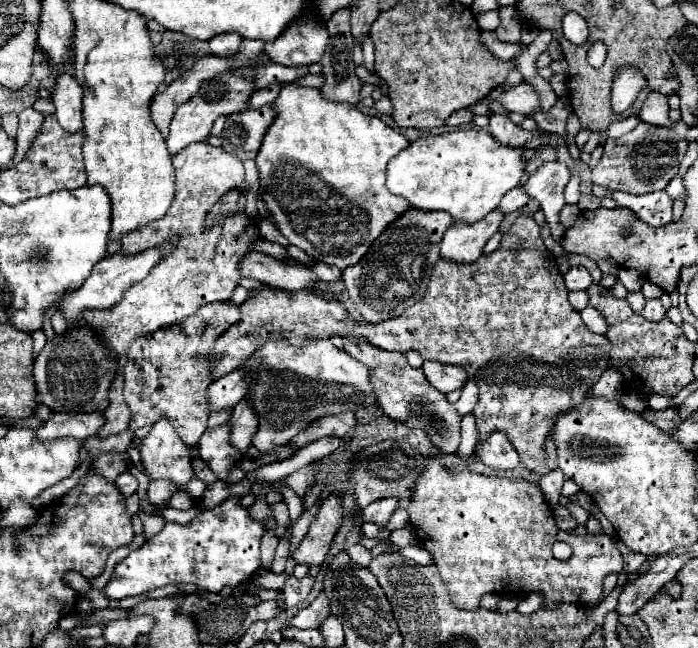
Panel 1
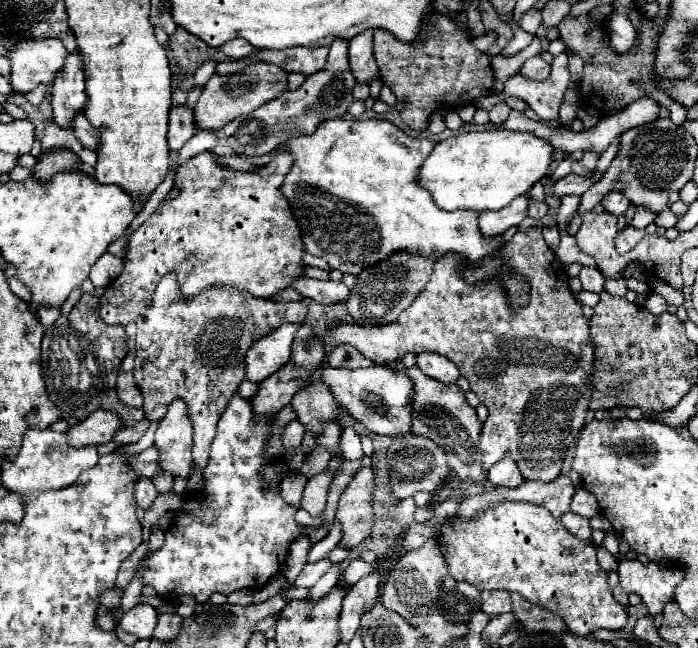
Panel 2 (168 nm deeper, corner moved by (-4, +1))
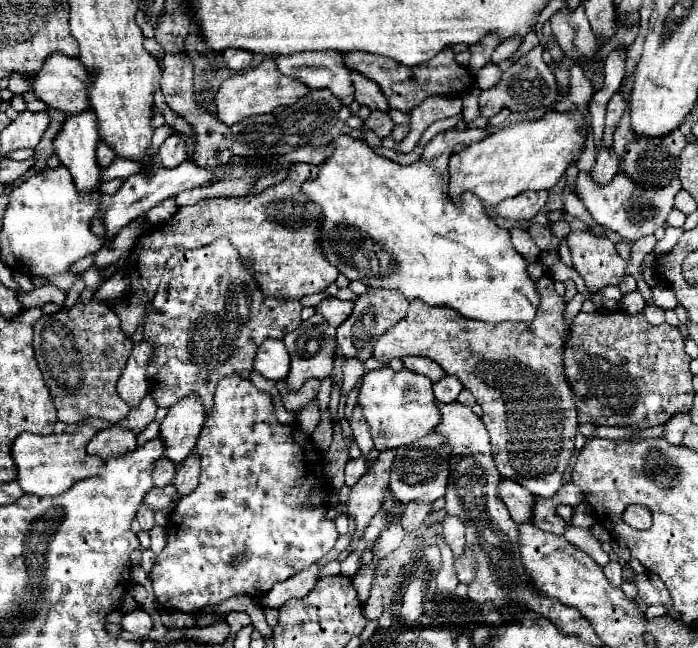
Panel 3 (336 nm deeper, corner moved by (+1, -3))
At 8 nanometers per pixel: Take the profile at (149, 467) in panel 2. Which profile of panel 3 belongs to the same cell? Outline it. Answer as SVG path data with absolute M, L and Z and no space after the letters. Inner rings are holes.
M169 458L157 460L155 470L153 470L153 482L155 482L155 486L163 488L163 486L171 484L173 478L175 478L175 470L177 470L177 466Z

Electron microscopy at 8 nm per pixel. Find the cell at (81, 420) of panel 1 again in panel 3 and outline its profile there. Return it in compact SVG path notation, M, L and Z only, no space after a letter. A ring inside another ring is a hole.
M113 426L95 434L95 438L89 442L87 454L107 460L113 456L127 454L135 448L137 448L137 436L123 426Z

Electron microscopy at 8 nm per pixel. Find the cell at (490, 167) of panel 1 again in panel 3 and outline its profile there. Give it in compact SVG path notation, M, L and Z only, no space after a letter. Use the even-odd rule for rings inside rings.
M579 108L569 112L547 110L543 118L509 124L481 142L469 144L449 160L449 196L453 202L459 202L461 194L469 190L485 206L497 206L505 198L513 198L525 190L553 188L585 150L583 118L585 116Z

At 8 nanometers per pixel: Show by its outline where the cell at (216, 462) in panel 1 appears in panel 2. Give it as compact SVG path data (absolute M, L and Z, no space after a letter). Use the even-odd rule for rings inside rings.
M232 396L230 404L220 416L216 436L210 446L210 458L202 472L204 490L200 494L208 494L202 502L186 500L182 510L176 516L176 524L166 530L166 542L160 550L150 552L138 564L138 574L144 578L146 586L152 586L160 598L170 600L174 594L190 594L198 602L206 602L214 592L230 594L240 588L264 588L266 582L282 570L282 564L288 554L288 546L296 540L300 532L306 532L312 542L322 540L328 530L300 526L294 520L296 508L288 506L278 492L278 486L266 484L260 476L260 468L266 464L264 460L264 442L270 434L270 422L266 418L254 418L250 400Z

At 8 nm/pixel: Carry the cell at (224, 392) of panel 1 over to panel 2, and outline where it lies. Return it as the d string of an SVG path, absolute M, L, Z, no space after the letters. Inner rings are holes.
M286 324L274 330L270 338L262 338L254 342L254 346L246 352L244 364L246 364L246 378L250 382L262 382L270 374L274 374L280 366L286 364L290 358L290 346L292 338L296 334L300 324Z

